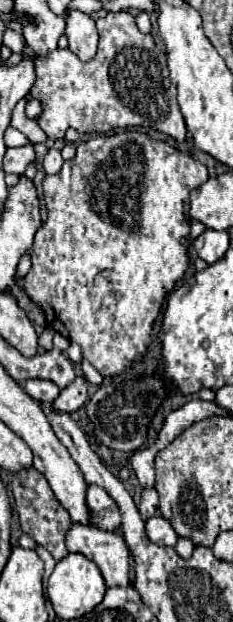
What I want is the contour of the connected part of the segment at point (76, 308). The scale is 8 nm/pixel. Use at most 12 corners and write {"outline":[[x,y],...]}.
{"outline":[[92,136],[44,178],[24,290],[102,376],[188,270],[204,164]]}

